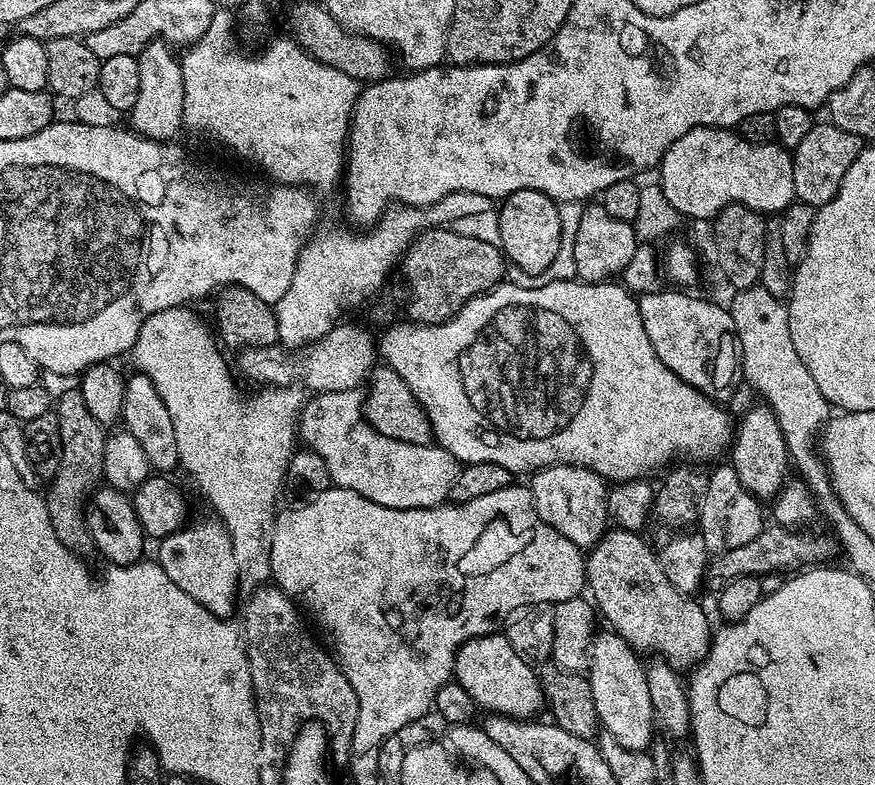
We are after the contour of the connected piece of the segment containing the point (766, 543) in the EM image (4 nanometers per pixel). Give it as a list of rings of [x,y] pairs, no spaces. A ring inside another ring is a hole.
[[[768,526],[751,542],[746,542],[737,549],[717,553],[708,563],[705,572],[705,587],[718,594],[734,578],[746,576],[764,576],[772,572],[783,573],[788,570],[800,570],[817,562],[828,562],[832,555],[837,555],[838,548],[833,537],[811,536],[808,530],[789,530],[787,527]]]

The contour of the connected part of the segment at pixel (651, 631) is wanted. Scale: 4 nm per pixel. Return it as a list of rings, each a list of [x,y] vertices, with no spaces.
[[[613,527],[604,533],[595,548],[587,553],[584,566],[586,588],[590,599],[599,615],[609,629],[617,632],[620,637],[636,649],[637,653],[657,652],[661,661],[667,661],[676,670],[691,670],[708,657],[708,649],[712,646],[714,624],[708,621],[702,605],[692,594],[678,591],[674,582],[666,578],[660,565],[659,555],[643,540],[640,532],[628,532],[625,528]]]

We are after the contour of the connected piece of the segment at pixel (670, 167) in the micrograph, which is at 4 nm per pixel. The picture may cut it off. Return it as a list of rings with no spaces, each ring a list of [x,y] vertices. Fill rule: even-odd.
[[[695,128],[682,134],[682,138],[678,138],[678,142],[674,142],[674,146],[670,146],[670,150],[666,150],[666,154],[660,159],[659,172],[658,187],[666,202],[674,206],[681,218],[688,219],[689,216],[692,220],[711,221],[731,204],[741,204],[761,214],[780,214],[794,203],[792,152],[776,142],[755,144],[731,128]]]

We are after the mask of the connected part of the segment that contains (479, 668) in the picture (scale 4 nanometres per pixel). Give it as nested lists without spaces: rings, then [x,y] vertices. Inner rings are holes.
[[[503,634],[479,636],[464,643],[456,652],[454,680],[470,694],[474,704],[484,707],[483,711],[488,714],[526,720],[535,717],[544,704],[537,669],[512,649]]]

